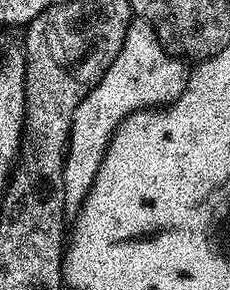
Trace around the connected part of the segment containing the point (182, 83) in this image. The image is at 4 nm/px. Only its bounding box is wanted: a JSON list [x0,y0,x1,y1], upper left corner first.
[63,18,188,212]

